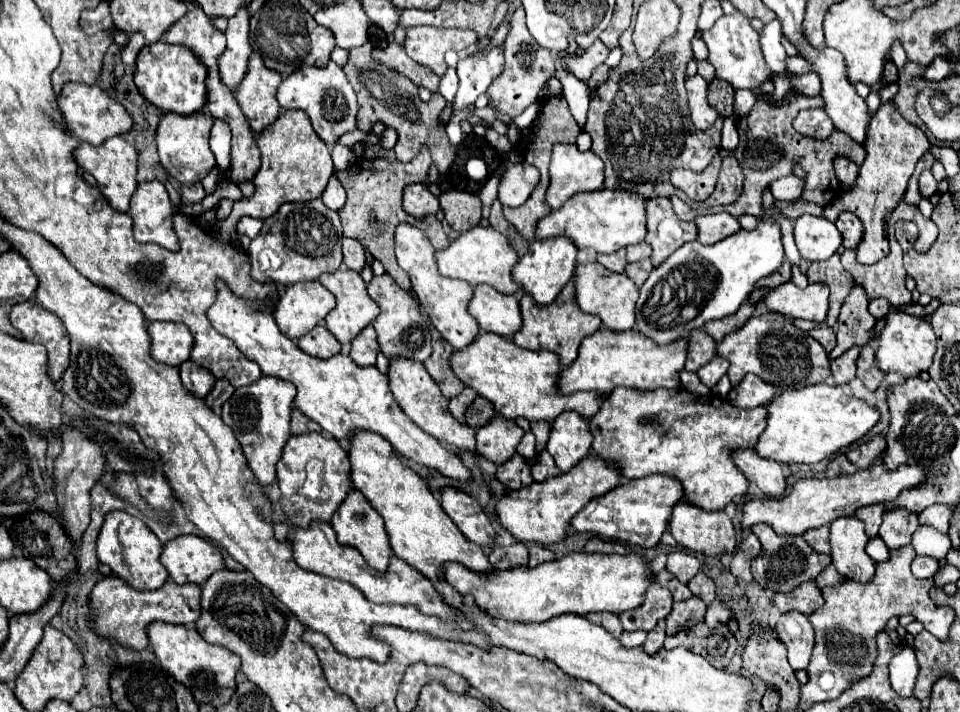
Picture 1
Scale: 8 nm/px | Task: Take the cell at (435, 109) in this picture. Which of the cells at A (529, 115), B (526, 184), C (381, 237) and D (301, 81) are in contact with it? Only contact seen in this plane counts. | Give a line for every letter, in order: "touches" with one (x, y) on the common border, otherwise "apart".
A: apart
B: apart
C: touches (416, 154)
D: touches (356, 95)

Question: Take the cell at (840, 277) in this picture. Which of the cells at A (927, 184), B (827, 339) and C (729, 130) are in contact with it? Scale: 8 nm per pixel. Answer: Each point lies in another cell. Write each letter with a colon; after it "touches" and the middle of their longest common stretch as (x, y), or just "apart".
A: apart
B: touches (829, 325)
C: apart

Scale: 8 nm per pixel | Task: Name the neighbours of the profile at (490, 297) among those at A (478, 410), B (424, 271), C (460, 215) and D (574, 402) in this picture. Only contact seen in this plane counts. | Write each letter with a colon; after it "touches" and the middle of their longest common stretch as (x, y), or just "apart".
A: apart
B: touches (471, 313)
C: apart
D: touches (497, 334)

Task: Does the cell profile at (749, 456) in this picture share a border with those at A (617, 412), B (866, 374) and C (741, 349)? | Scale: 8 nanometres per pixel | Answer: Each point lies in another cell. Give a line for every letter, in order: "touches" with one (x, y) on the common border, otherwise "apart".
A: touches (737, 465)
B: apart
C: apart

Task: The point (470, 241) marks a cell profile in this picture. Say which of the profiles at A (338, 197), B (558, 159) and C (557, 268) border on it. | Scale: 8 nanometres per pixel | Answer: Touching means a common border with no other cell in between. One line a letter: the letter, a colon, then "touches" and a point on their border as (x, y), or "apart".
A: apart
B: apart
C: touches (514, 278)

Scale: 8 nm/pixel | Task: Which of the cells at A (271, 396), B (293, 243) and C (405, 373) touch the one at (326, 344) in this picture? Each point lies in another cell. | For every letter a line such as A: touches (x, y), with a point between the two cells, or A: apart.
A: apart
B: apart
C: apart

